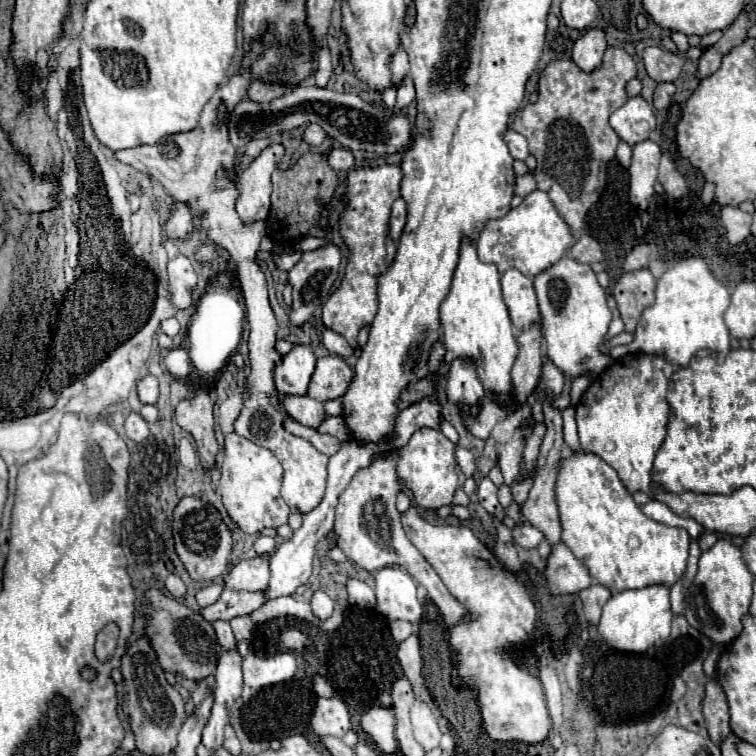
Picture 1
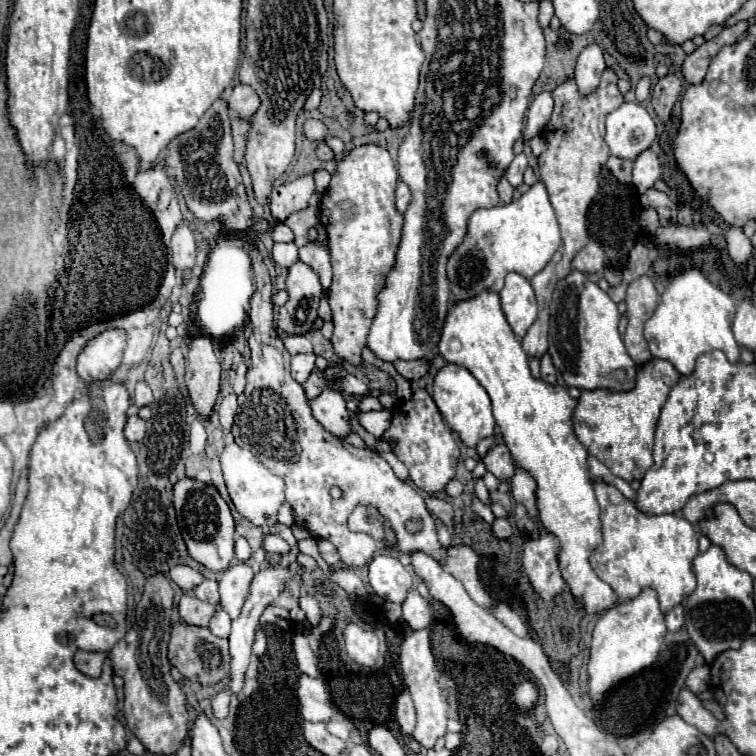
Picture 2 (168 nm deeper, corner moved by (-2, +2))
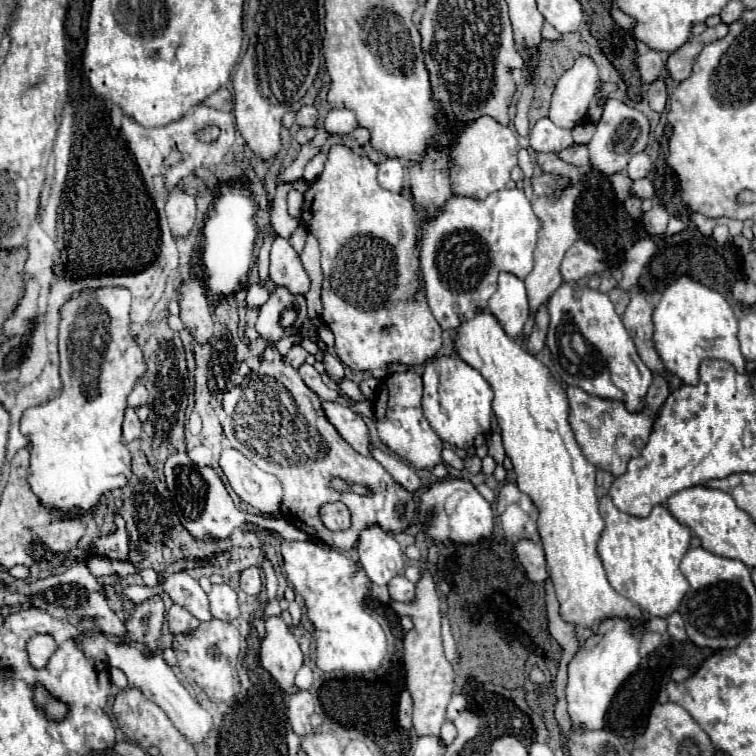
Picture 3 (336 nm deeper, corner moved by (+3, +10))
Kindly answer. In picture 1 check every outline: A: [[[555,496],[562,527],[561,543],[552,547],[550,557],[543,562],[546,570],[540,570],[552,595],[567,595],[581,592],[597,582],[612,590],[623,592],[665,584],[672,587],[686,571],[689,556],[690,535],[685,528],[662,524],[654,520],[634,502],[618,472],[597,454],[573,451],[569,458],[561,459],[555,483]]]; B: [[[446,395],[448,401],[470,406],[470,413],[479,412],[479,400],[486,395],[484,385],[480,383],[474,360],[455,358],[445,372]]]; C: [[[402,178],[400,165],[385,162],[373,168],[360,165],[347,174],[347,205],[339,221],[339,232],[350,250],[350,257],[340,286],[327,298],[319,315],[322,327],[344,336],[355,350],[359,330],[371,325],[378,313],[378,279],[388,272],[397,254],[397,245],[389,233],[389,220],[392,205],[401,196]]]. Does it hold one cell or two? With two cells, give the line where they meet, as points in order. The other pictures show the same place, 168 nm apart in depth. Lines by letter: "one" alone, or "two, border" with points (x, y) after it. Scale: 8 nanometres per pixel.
A: two, border (561, 543), (582, 562), (594, 581)
B: one
C: one

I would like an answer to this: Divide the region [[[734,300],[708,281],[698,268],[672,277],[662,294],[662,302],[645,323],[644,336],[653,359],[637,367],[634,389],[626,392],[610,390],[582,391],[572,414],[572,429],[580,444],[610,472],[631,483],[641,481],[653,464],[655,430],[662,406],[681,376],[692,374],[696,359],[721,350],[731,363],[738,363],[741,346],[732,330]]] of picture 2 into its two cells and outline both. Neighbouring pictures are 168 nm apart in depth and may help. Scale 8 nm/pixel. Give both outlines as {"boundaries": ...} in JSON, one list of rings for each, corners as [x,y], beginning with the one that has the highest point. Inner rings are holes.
{"boundaries":[[[[692,268],[672,277],[672,282],[662,294],[660,306],[646,321],[643,333],[653,359],[668,360],[681,376],[688,376],[695,369],[696,359],[713,350],[724,352],[731,363],[739,362],[741,346],[732,330],[735,313],[734,300],[711,284],[703,271]]],[[[661,358],[652,359],[647,365],[637,367],[634,389],[626,392],[612,392],[610,390],[582,391],[577,399],[572,414],[572,429],[580,444],[588,450],[589,455],[595,456],[602,464],[609,468],[610,472],[631,483],[634,480],[641,481],[646,470],[653,464],[653,446],[655,430],[662,406],[666,402],[673,386],[679,382],[681,374],[668,360]]]]}

